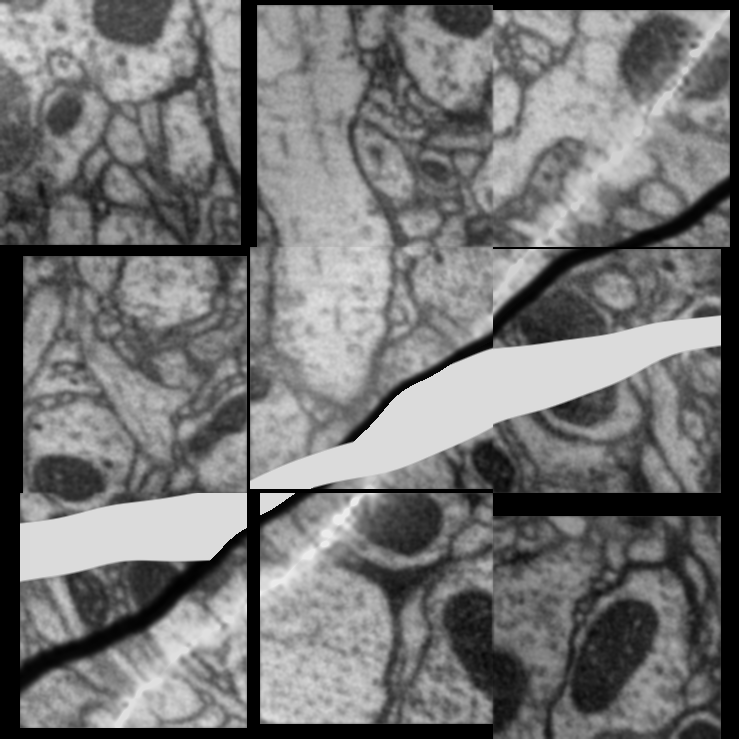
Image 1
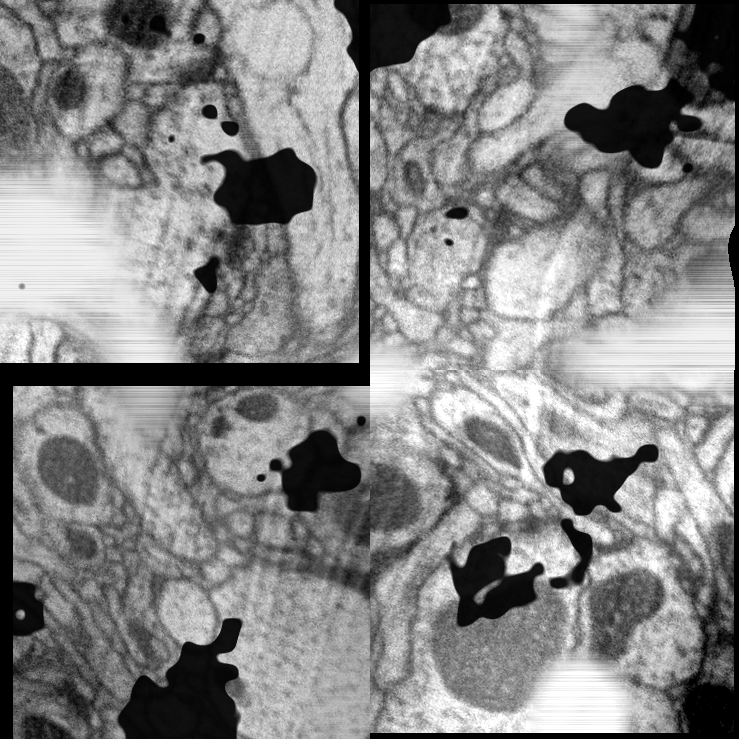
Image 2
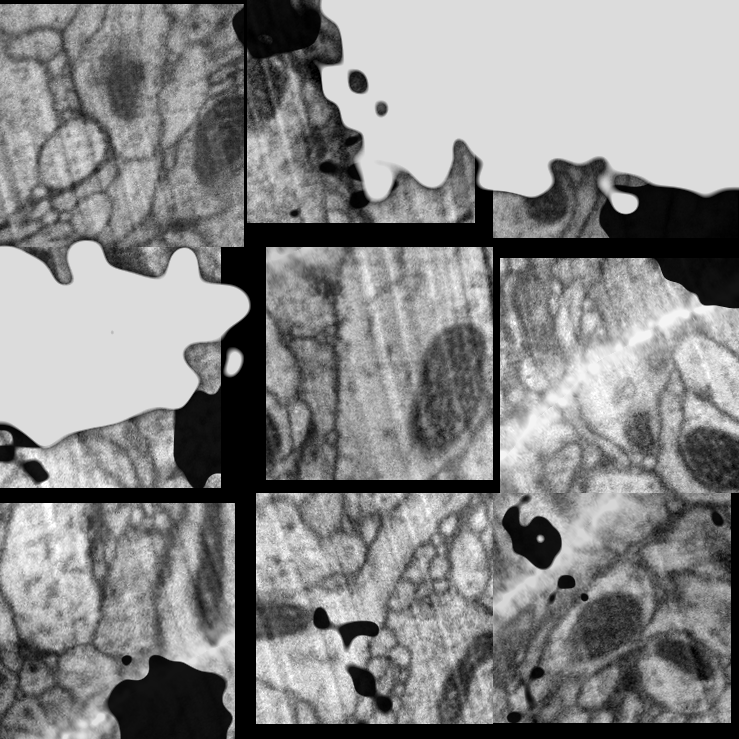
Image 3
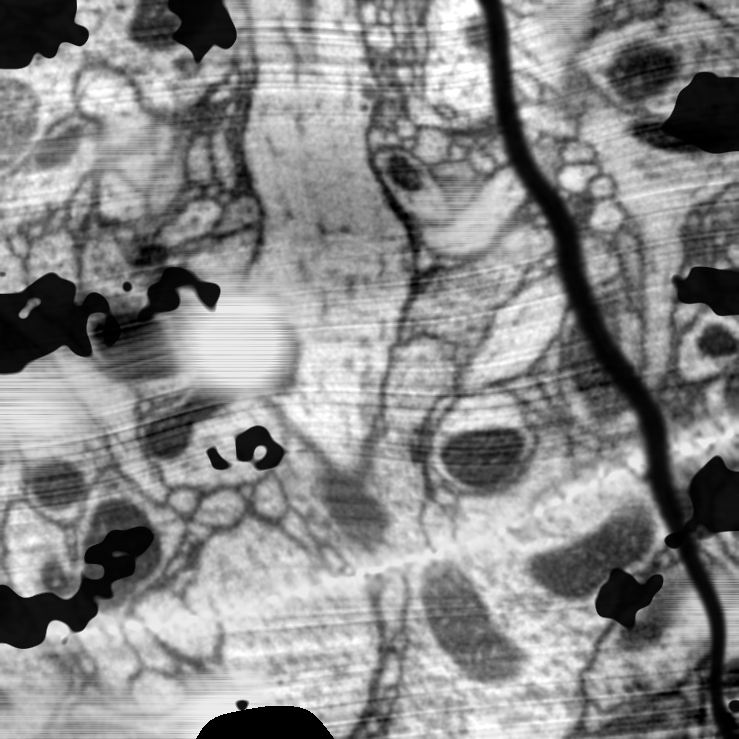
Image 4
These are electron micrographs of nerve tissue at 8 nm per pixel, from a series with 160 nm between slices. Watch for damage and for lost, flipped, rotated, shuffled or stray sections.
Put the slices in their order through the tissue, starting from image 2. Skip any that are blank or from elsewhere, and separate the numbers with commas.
2, 1, 4, 3

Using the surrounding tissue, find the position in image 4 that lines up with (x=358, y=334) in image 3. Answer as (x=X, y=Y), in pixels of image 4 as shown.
(x=383, y=329)

